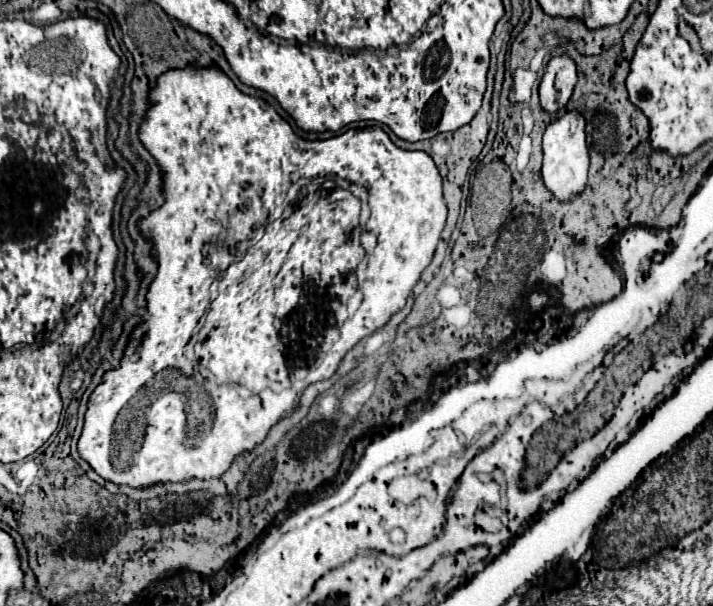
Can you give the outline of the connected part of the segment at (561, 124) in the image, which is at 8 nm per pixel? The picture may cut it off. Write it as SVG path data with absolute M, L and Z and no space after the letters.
M566 112L558 120L550 122L544 132L544 162L542 162L542 180L544 186L554 194L560 202L570 202L586 188L586 172L588 172L588 148L584 134L584 118L578 112Z

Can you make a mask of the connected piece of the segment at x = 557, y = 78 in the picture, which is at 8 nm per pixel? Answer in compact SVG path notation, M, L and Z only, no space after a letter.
M568 56L552 58L546 64L546 70L544 70L544 76L538 88L540 106L550 114L560 112L572 96L576 78L578 78L576 64Z

